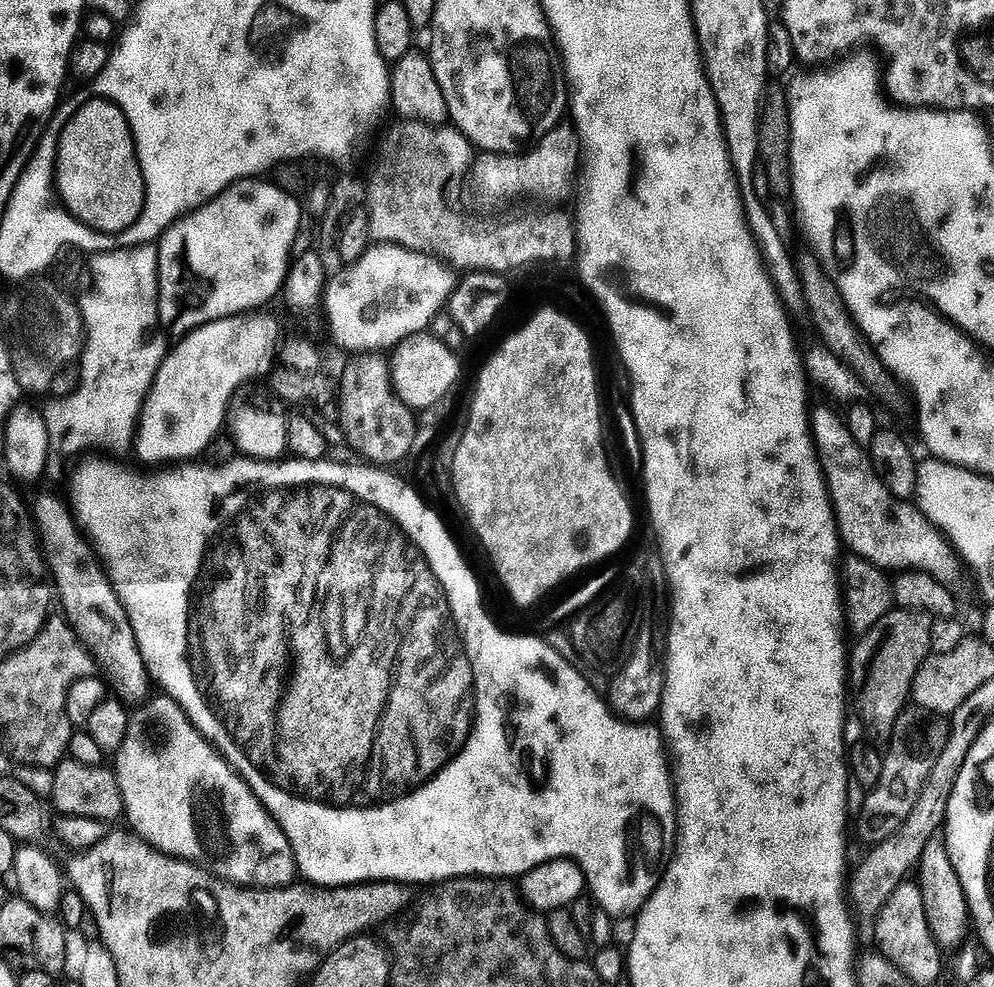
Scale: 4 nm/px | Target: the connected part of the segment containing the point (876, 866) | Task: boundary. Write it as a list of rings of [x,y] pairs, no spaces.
[[[963,708],[952,713],[950,717],[952,732],[950,728],[944,741],[944,747],[940,749],[936,764],[932,767],[928,785],[922,790],[910,818],[906,818],[906,822],[894,835],[873,847],[872,853],[857,866],[856,873],[853,876],[851,873],[846,892],[857,917],[860,915],[868,922],[875,921],[876,917],[880,915],[880,911],[886,906],[886,902],[890,902],[894,890],[898,890],[900,885],[911,877],[908,876],[911,872],[913,875],[914,869],[919,865],[928,845],[928,840],[934,838],[945,827],[948,819],[948,799],[952,796],[956,779],[968,757],[970,746],[976,740],[978,728],[977,725],[972,725],[972,722],[974,722],[974,716]]]

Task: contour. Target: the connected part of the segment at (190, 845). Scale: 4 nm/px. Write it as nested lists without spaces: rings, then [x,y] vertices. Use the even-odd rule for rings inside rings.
[[[160,694],[157,700],[151,700],[141,703],[137,707],[141,708],[129,715],[126,738],[120,749],[114,753],[114,771],[122,790],[124,816],[129,824],[127,827],[151,848],[166,856],[177,860],[184,860],[187,856],[200,856],[200,848],[196,848],[196,832],[192,832],[192,808],[188,808],[188,796],[192,796],[192,784],[196,784],[196,780],[204,776],[204,780],[208,780],[212,788],[220,788],[220,792],[224,792],[224,800],[228,800],[228,812],[236,812],[236,844],[240,844],[240,848],[248,844],[248,852],[240,852],[240,860],[248,860],[248,868],[244,868],[244,864],[236,864],[236,868],[232,868],[231,883],[249,890],[283,890],[289,887],[295,881],[292,879],[297,879],[298,876],[292,844],[279,824],[268,815],[267,808],[252,793],[251,783],[244,780],[215,747],[205,740],[183,708],[171,696]]]

